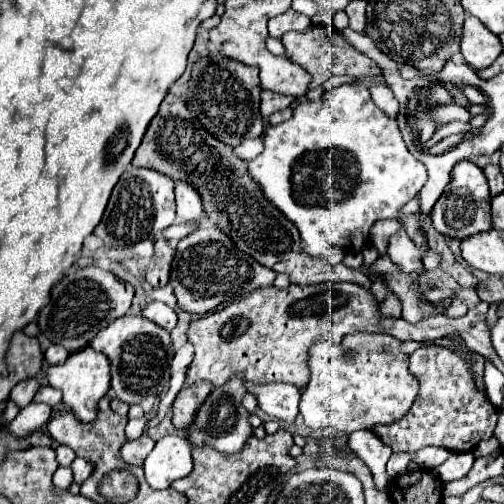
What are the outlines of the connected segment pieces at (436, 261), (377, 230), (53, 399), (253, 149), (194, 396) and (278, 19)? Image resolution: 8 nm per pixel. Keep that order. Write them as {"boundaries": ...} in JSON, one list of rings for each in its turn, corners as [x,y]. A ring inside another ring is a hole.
{"boundaries":[[[[428,239],[426,247],[428,247],[428,249],[426,249],[424,257],[422,257],[424,269],[436,269],[436,267],[440,267],[440,263],[442,263],[442,255],[429,246]]],[[[388,219],[388,221],[378,221],[372,229],[370,229],[370,241],[372,241],[372,245],[378,249],[378,253],[380,255],[386,255],[386,241],[394,235],[394,233],[398,233],[400,231],[400,223],[398,221],[392,221],[392,219]]],[[[44,385],[44,387],[40,387],[40,391],[36,393],[34,401],[36,401],[36,403],[46,403],[46,405],[50,405],[50,407],[54,409],[54,407],[58,407],[58,405],[62,403],[62,393],[60,393],[58,389],[52,389],[50,385]]],[[[258,137],[258,139],[246,139],[246,141],[242,141],[242,143],[240,143],[240,145],[234,149],[234,153],[236,153],[238,157],[246,159],[246,161],[254,159],[258,153],[262,153],[262,137]]],[[[200,381],[198,385],[190,385],[178,393],[176,401],[172,403],[172,423],[176,429],[182,431],[186,429],[186,425],[192,423],[196,409],[202,405],[202,401],[208,397],[210,391],[212,391],[212,385],[206,381]]],[[[288,9],[286,13],[276,15],[276,17],[272,17],[272,19],[268,21],[268,33],[270,33],[270,37],[274,37],[274,39],[282,39],[284,33],[288,33],[288,31],[302,33],[302,31],[306,31],[310,25],[312,25],[310,17],[300,15],[300,13],[296,13],[296,11]]]]}

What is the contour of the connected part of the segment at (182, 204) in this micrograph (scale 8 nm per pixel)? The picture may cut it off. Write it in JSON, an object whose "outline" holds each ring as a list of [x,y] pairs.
{"outline":[[[176,181],[176,213],[178,221],[190,223],[202,219],[202,201],[194,187],[184,181]]]}

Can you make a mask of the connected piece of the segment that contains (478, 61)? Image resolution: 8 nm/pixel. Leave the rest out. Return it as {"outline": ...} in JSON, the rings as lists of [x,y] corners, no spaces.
{"outline":[[[466,17],[460,49],[466,63],[476,71],[490,67],[502,55],[498,35],[492,35],[490,29],[486,29],[486,25],[482,25],[476,17]]]}

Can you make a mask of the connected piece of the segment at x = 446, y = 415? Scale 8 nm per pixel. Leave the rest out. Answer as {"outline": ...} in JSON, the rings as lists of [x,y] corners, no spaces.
{"outline":[[[456,333],[452,335],[456,349],[448,347],[420,347],[410,355],[410,371],[420,381],[418,397],[410,411],[390,425],[374,425],[372,431],[394,453],[418,451],[424,447],[444,447],[450,451],[472,451],[482,439],[494,437],[500,409],[494,407],[486,395],[486,389],[474,385],[474,373],[470,373],[470,349]]]}

